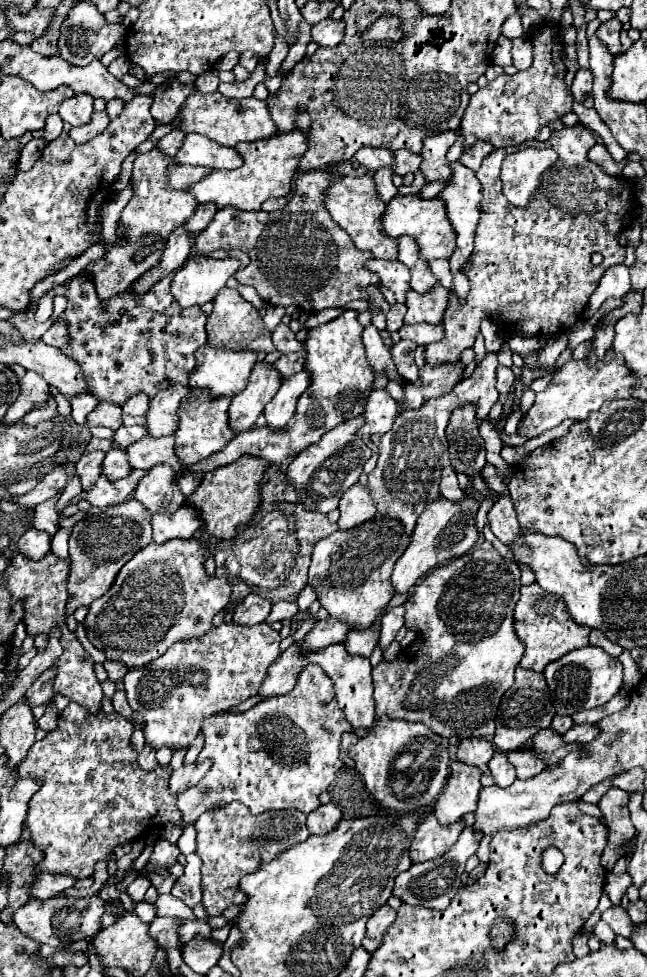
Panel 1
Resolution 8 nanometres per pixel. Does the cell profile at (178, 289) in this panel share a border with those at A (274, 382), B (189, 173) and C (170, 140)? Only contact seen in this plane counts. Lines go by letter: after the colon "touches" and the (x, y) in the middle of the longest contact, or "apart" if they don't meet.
A: apart
B: apart
C: apart

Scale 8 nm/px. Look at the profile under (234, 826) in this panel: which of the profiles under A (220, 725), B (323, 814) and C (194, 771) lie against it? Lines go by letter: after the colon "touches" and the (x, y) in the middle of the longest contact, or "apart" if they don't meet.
A: touches (266, 811)
B: touches (307, 826)
C: apart

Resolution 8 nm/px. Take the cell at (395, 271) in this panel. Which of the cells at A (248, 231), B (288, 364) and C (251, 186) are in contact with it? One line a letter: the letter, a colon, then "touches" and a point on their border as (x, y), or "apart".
A: touches (372, 270)
B: apart
C: apart

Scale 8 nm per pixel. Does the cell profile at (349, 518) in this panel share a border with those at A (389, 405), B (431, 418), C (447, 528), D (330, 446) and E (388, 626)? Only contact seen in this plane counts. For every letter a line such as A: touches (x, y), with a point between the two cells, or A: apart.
A: apart
B: touches (373, 499)
C: apart
D: touches (344, 492)
E: apart

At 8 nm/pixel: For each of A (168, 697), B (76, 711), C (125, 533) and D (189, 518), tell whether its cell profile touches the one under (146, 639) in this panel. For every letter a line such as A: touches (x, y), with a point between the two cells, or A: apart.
A: touches (169, 647)
B: apart
C: touches (119, 573)
D: touches (171, 539)

